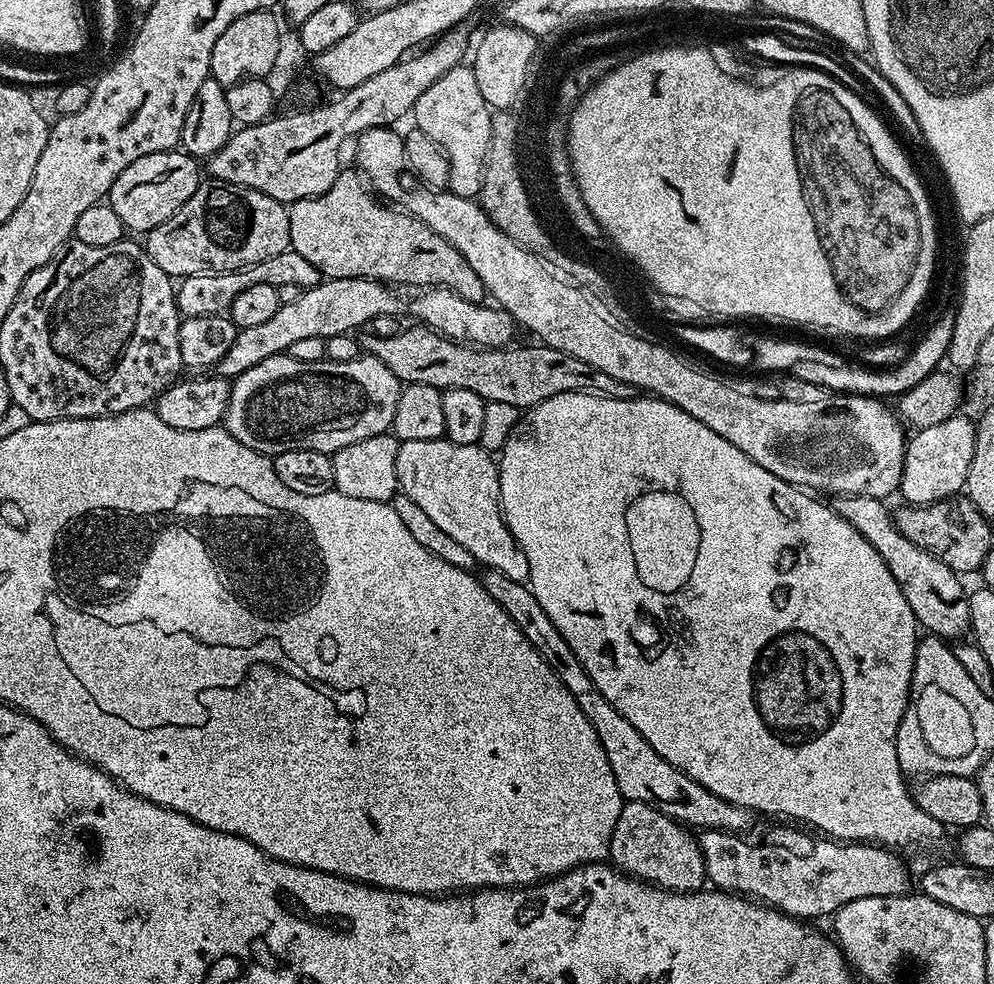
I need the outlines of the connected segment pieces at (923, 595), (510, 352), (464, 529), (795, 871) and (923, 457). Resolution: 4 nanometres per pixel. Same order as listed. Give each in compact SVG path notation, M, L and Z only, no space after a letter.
M841 496L835 501L834 507L841 518L850 522L850 526L854 526L854 530L858 530L858 534L862 534L862 538L866 538L866 542L870 542L870 546L874 546L878 554L882 554L882 562L886 562L890 574L894 574L894 582L898 582L906 602L910 602L910 610L914 610L917 625L925 633L948 642L963 637L960 635L963 632L965 635L972 626L968 605L969 589L964 589L964 584L960 581L963 579L953 568L946 566L946 562L914 546L899 532L890 508L888 512L884 504L887 503L883 499L874 496Z
M413 325L387 337L371 330L359 331L355 335L357 347L367 355L378 357L402 384L430 385L441 391L471 390L482 397L485 403L505 402L521 410L527 410L560 393L594 392L619 400L630 400L638 392L628 383L619 382L610 374L553 347L533 344L520 348L477 348L446 339L428 325Z
M446 438L430 442L401 440L396 469L400 483L399 491L414 502L418 502L418 508L443 533L450 534L459 545L464 546L474 556L477 565L498 570L506 574L506 578L527 581L526 554L522 554L506 526L504 516L500 513L500 470L493 453L481 448L479 444L455 444Z
M796 826L788 827L792 828L772 828L756 841L747 840L749 837L744 834L713 828L701 831L698 839L706 866L707 883L721 892L730 892L767 904L769 908L777 908L779 912L794 916L801 922L815 921L815 916L831 917L839 908L846 906L846 902L854 902L854 898L909 895L908 868L900 857L903 855L893 849L871 842L837 842L831 838L811 840L807 831Z
M963 414L946 418L938 426L926 426L907 441L904 465L900 478L899 495L904 495L909 505L919 506L946 500L965 491L970 474L970 458L974 458L976 426Z

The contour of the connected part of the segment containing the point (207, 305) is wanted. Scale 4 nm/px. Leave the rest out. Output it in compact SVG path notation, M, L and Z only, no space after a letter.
M291 250L282 254L274 254L274 258L266 258L266 262L251 264L249 268L239 268L233 272L207 272L201 276L186 276L179 281L176 288L176 306L181 317L210 316L227 313L229 306L246 290L246 286L255 284L289 284L301 290L313 288L320 283L322 277L314 262L306 262L302 254Z

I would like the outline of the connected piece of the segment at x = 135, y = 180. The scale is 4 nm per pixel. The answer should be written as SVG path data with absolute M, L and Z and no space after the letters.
M183 150L146 154L146 158L138 158L138 162L130 162L122 174L108 191L106 200L111 204L114 214L122 218L125 229L129 233L146 234L154 226L166 222L194 194L194 190L202 183L202 168L197 157L189 156Z

